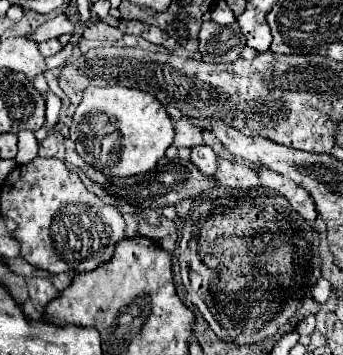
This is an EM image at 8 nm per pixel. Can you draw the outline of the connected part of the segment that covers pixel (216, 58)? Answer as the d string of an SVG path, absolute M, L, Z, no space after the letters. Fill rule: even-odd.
M204 21L198 35L198 49L202 61L208 63L228 63L240 57L242 47L246 45L244 35L240 33L238 23L218 25L214 21Z

